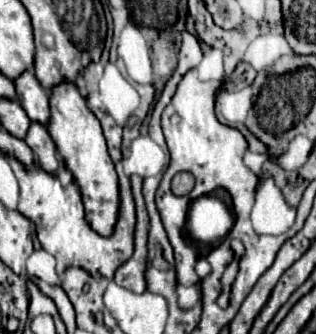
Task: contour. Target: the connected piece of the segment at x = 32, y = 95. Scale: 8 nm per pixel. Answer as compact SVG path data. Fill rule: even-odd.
M24 72L16 82L16 94L18 94L18 102L24 108L24 112L28 114L28 118L32 122L40 122L44 126L48 126L50 122L50 98L48 92L40 86L38 78L32 72Z

